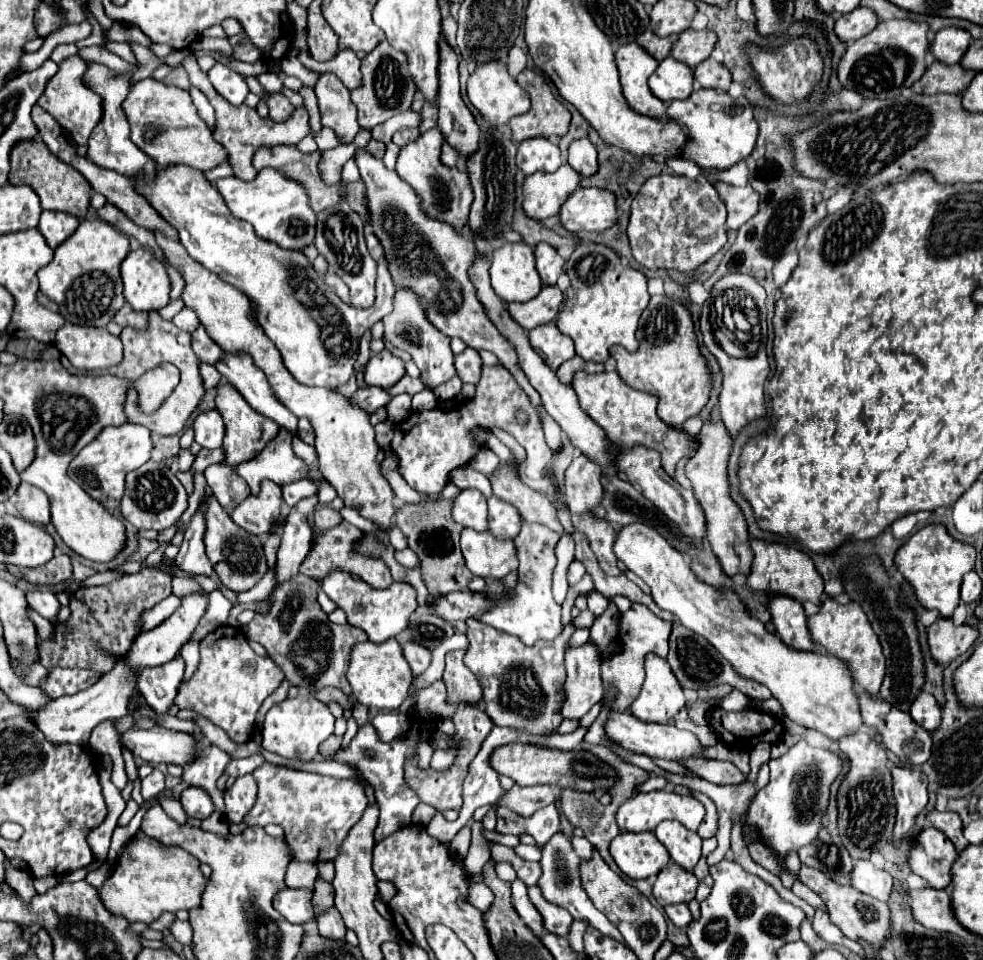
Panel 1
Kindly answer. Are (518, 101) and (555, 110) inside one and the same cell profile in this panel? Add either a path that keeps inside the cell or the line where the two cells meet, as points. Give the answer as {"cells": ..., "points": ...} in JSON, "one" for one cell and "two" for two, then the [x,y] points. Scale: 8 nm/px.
{"cells":"two","points":[[507,127],[513,117],[527,113],[531,108],[528,93],[515,81],[515,78]]}

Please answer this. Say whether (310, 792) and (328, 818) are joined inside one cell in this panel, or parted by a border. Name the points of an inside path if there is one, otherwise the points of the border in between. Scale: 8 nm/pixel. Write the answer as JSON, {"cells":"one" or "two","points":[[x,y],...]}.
{"cells":"one","points":[[323,800]]}

